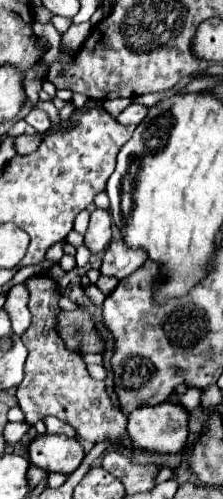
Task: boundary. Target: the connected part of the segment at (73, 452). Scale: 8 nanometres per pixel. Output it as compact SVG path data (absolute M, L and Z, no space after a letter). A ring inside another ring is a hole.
M39 435L29 445L31 463L45 469L47 473L73 473L83 457L83 445L79 439L71 439L67 435Z

